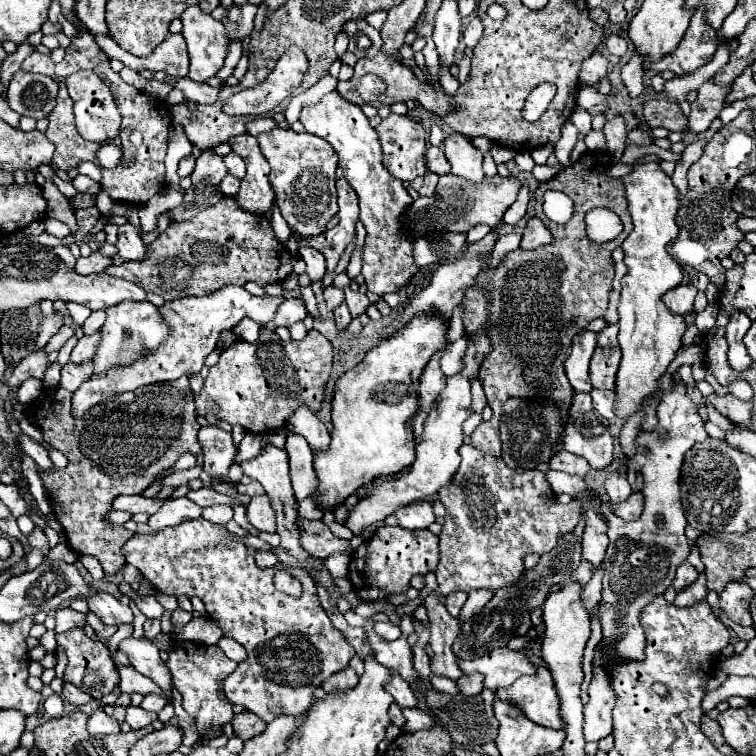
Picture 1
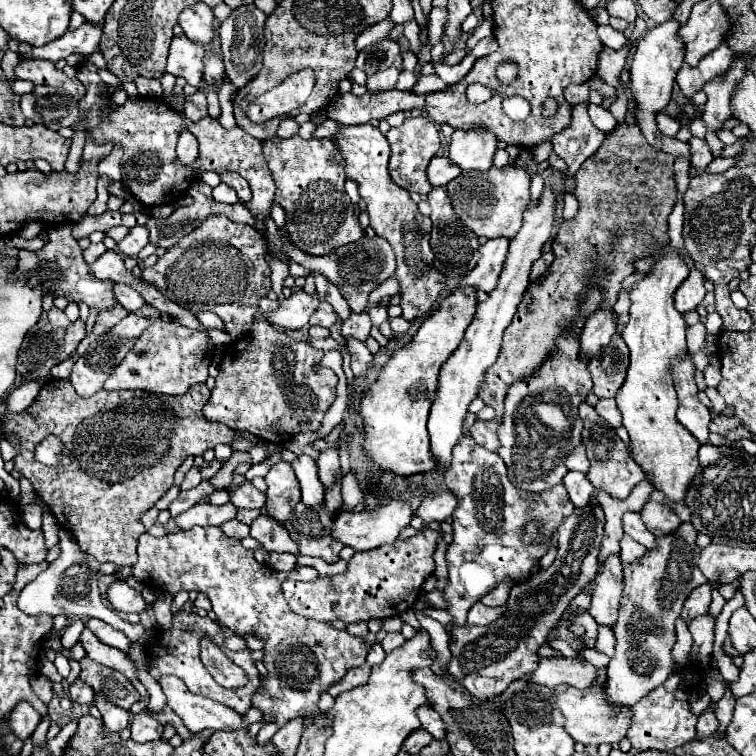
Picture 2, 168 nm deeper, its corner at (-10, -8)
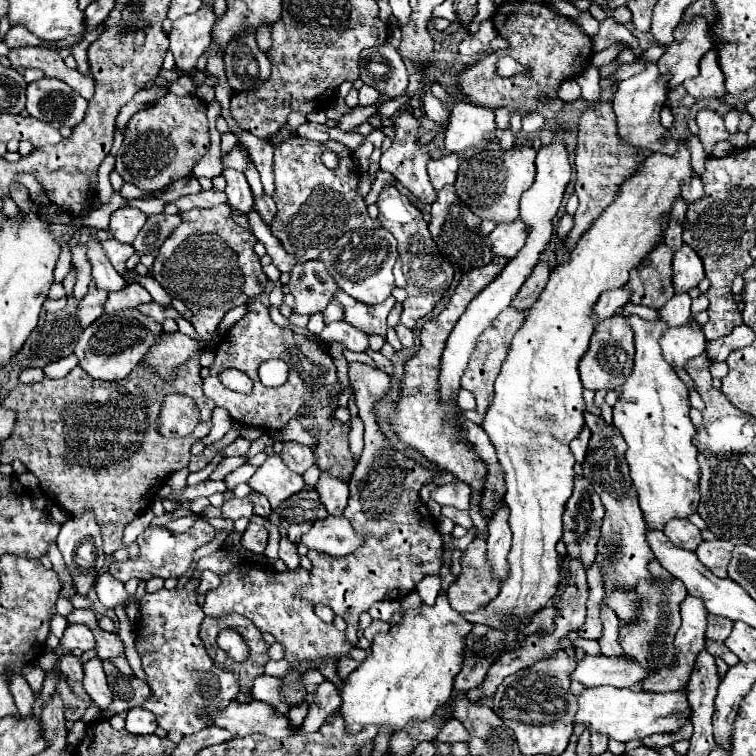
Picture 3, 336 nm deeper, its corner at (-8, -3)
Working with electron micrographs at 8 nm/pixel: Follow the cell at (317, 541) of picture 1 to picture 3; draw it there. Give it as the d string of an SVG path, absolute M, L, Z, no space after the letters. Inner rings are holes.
M301 490L299 494L293 494L289 500L281 502L275 512L281 516L281 528L285 530L287 540L293 544L301 540L313 522L327 518L327 510L315 490Z

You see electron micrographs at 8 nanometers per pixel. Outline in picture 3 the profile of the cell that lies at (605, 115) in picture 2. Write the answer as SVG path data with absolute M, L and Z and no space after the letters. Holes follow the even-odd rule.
M595 66L585 68L585 72L583 72L581 76L577 76L577 82L579 82L581 90L583 90L581 98L583 98L589 106L597 104L597 100L599 100L599 70L597 70Z

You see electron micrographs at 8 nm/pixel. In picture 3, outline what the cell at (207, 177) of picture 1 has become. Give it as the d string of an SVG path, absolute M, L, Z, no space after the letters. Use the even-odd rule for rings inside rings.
M155 214L155 216L149 216L145 226L141 228L141 232L137 234L137 240L133 244L135 250L141 252L141 254L157 250L179 224L181 224L181 214Z

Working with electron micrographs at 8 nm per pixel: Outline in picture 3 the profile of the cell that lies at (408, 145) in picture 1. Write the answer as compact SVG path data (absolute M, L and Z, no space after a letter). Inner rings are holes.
M401 112L397 118L395 118L395 138L393 138L393 146L389 150L383 152L381 156L381 170L385 172L391 172L395 176L397 182L401 182L413 196L417 196L423 204L431 204L435 202L437 194L435 194L435 188L431 186L429 182L429 176L427 176L427 160L429 160L429 154L425 154L421 150L421 144L419 144L419 126L421 126L421 120L417 116L413 116L411 112Z

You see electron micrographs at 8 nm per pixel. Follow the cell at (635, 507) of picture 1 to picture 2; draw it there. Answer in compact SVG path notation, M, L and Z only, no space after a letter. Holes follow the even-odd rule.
M647 501L641 509L641 519L647 525L647 529L651 533L655 533L657 537L665 535L665 533L675 533L675 527L681 525L681 519L675 515L675 511L663 503L655 503L655 501Z

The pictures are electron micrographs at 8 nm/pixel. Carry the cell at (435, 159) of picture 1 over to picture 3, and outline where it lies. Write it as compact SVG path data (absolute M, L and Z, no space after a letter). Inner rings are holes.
M445 154L439 160L429 160L427 172L429 172L433 188L441 190L443 186L453 184L455 176L457 176L457 168L459 168L459 156L457 154Z

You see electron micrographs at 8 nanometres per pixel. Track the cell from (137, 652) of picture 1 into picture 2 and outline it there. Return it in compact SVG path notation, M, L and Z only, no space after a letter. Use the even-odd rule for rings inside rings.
M163 677L159 685L163 687L171 709L183 719L187 729L191 729L193 733L203 729L239 731L245 727L241 713L235 713L231 707L225 707L207 697L193 695L177 677Z

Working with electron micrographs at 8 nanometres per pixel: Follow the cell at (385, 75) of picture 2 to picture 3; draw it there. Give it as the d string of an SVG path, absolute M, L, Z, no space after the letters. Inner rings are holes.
M363 84L363 88L359 90L359 104L361 104L361 106L375 104L377 98L379 98L379 90L375 90L375 88L369 86L369 84Z

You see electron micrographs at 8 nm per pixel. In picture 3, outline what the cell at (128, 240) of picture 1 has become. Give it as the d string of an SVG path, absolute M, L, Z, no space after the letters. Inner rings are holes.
M119 208L111 214L109 232L113 234L115 240L119 240L123 244L133 244L137 232L145 224L145 220L147 220L147 216L137 208Z

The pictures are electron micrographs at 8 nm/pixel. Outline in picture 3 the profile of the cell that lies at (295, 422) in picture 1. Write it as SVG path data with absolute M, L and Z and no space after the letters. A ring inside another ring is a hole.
M321 472L319 480L315 484L315 490L319 492L319 498L329 514L333 514L333 516L343 514L343 508L349 498L349 488L347 488L345 480L331 476L329 472Z

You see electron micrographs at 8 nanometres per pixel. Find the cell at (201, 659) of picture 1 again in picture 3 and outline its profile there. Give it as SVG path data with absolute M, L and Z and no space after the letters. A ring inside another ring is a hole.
M187 582L181 590L163 588L155 594L145 594L139 608L141 618L135 630L135 648L141 656L147 684L151 688L151 700L147 700L143 708L155 714L157 724L163 730L177 730L183 735L212 725L210 720L198 717L197 712L204 707L223 708L239 694L235 676L217 668L201 644L199 626L205 614L197 604L195 590L197 582Z

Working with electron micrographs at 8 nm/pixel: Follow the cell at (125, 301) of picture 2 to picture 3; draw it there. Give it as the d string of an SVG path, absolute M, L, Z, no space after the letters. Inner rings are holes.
M93 230L91 238L93 240L87 242L87 246L89 246L87 258L89 258L91 266L93 266L93 280L95 280L97 288L107 290L107 292L121 292L127 286L125 278L121 278L117 274L117 270L105 258L105 252L101 252L101 244L99 244L99 238L97 238L95 230Z

